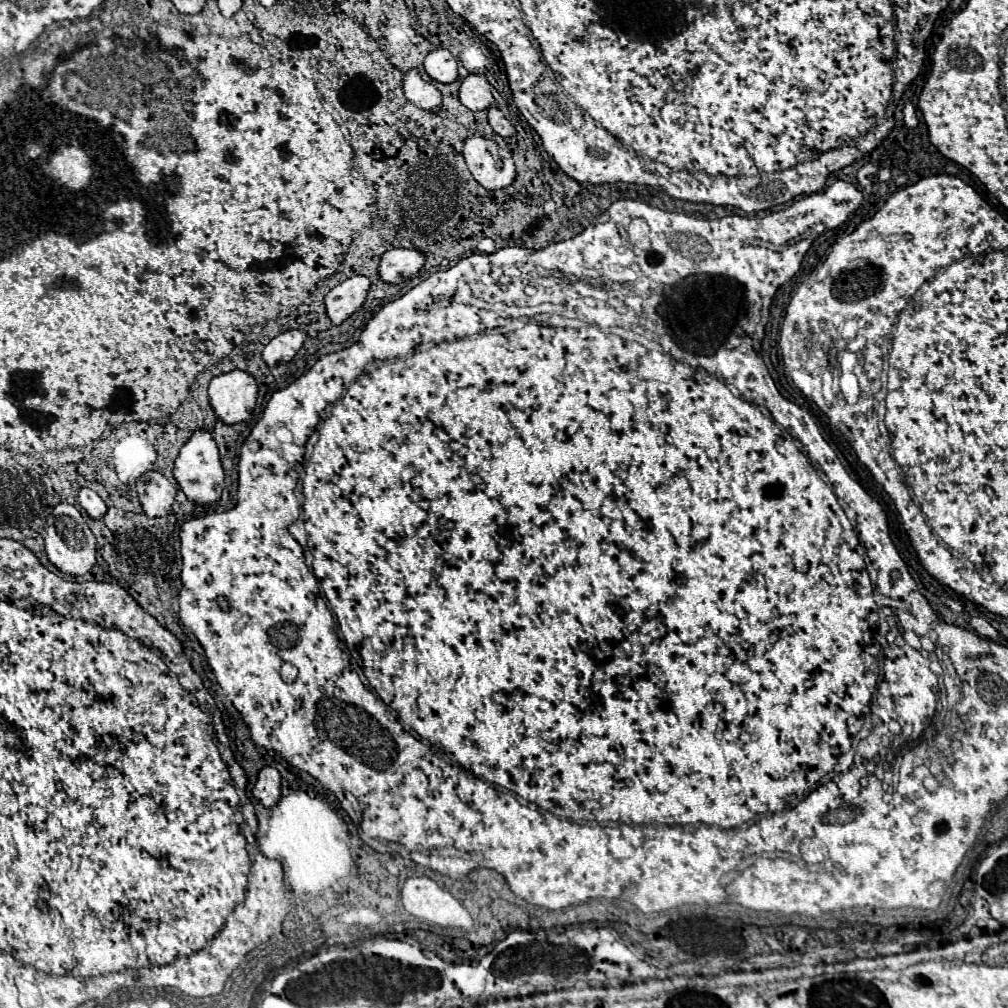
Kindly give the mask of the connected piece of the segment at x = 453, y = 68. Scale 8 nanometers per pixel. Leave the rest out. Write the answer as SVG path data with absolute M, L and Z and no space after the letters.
M437 49L425 57L425 71L433 81L453 83L457 79L457 61L447 49Z

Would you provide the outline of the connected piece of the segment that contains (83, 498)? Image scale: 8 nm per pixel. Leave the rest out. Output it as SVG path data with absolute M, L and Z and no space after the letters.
M83 487L83 489L79 491L77 501L79 501L79 505L87 511L87 515L93 517L93 519L101 519L101 515L105 515L105 511L107 511L107 505L103 503L103 499L101 499L93 489Z

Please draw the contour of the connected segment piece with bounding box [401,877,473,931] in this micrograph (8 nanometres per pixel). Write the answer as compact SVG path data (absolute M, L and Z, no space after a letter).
M413 877L401 889L403 907L433 925L441 927L461 927L469 931L473 927L473 919L467 909L447 891L437 889L437 883L429 877Z

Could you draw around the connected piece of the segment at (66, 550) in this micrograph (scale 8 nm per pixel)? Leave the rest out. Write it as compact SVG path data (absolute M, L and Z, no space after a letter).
M59 503L53 513L47 519L45 527L45 551L49 561L67 575L83 575L87 573L95 563L95 535L91 533L89 525L85 523L83 515L75 505Z

